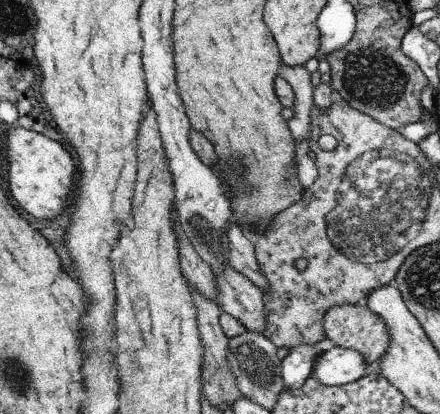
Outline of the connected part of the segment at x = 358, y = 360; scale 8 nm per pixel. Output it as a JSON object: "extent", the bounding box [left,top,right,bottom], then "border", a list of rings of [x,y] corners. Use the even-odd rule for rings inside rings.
{"extent":[312,347,367,386],"border":[[[333,347],[316,359],[312,377],[326,386],[345,385],[366,374],[367,360],[356,349]]]}

